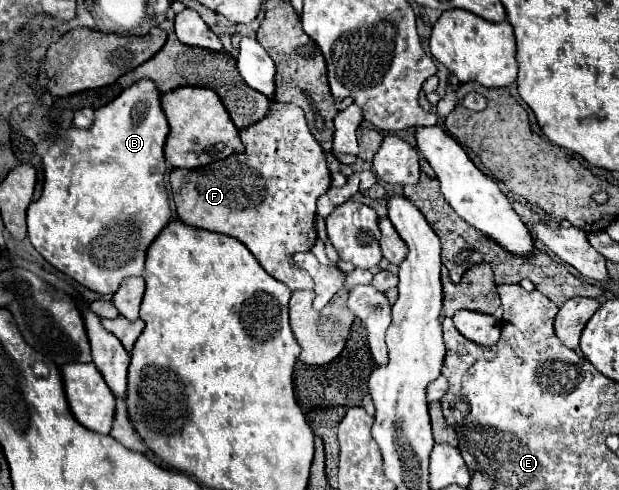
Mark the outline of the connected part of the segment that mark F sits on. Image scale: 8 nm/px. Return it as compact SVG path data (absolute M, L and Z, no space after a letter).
M273 100L271 112L257 124L241 130L245 144L243 154L233 154L221 162L209 164L199 170L173 170L171 190L177 204L177 214L185 224L223 232L241 240L251 254L259 260L265 272L291 290L313 290L313 278L295 266L293 254L307 252L317 240L315 234L315 204L321 194L331 188L331 172L325 162L325 152L309 132L305 114L299 106L279 104Z

